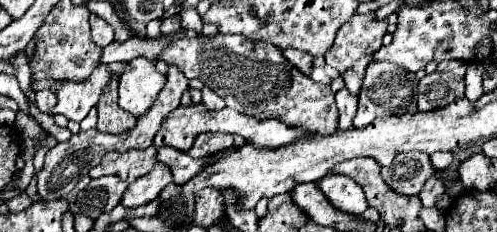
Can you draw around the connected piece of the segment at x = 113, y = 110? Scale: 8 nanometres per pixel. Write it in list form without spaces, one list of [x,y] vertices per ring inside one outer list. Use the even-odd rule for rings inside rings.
[[[118,75],[110,77],[108,87],[98,103],[98,125],[96,129],[102,133],[128,133],[136,125],[136,119],[130,117],[124,109],[118,107]]]

